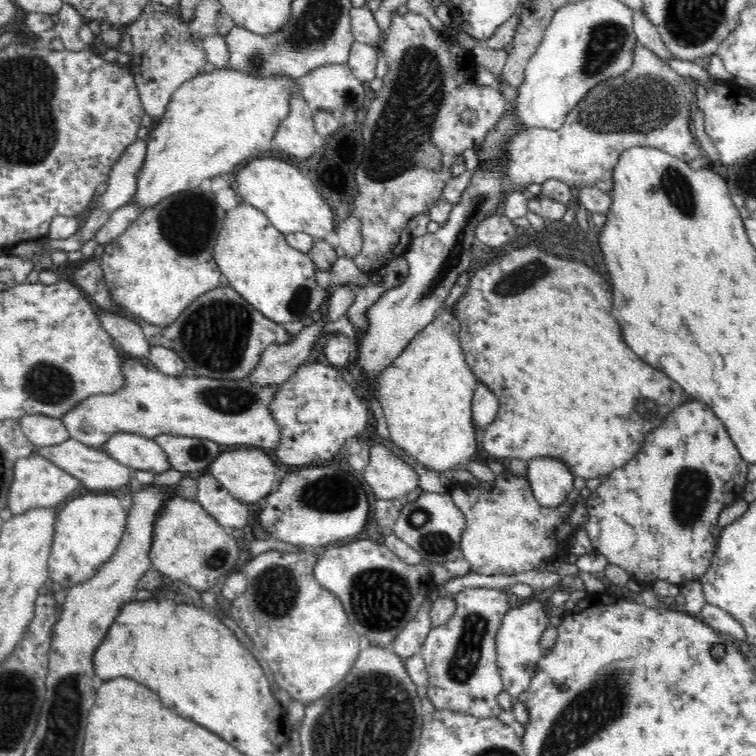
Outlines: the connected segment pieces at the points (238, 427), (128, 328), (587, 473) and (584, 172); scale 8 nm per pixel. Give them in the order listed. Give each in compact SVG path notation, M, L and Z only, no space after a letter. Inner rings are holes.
M125 358L121 370L124 375L122 388L118 388L114 394L88 396L60 418L71 438L79 440L83 445L96 448L102 446L117 432L142 435L149 439L160 434L170 434L208 439L219 443L223 449L256 448L268 453L280 442L280 425L268 409L278 385L254 385L248 378L225 381L200 376L168 376L158 370L142 366L133 358Z
M104 310L97 317L102 328L115 341L116 346L120 346L124 352L128 352L132 357L149 356L149 348L151 346L142 326L138 325L132 319L122 315L116 315L112 311Z
M534 235L534 240L526 240L523 248L486 262L483 264L485 268L470 274L468 290L451 309L460 321L458 339L466 363L478 382L494 391L500 403L498 416L484 427L482 450L493 458L526 461L551 456L565 462L578 478L603 480L640 452L644 436L659 426L672 408L684 402L684 389L664 372L642 362L624 344L622 334L618 334L620 326L612 318L612 294L608 292L608 282L592 268L550 256L544 248L542 241ZM638 404L644 410L642 414L638 414Z
M479 45L471 49L473 56L473 63L478 64L480 66L484 66L484 68L488 68L495 76L497 77L496 81L496 90L500 91L500 95L506 99L506 103L508 103L508 107L504 112L502 112L502 118L494 124L494 128L492 130L488 130L486 132L486 138L482 140L482 144L480 144L480 148L476 151L476 154L480 160L478 166L482 164L482 161L487 161L488 159L506 159L506 177L512 181L512 183L516 184L520 188L528 185L528 184L541 184L542 182L546 182L548 178L553 178L554 180L559 180L560 182L565 182L568 186L571 186L573 190L578 188L582 188L582 186L595 186L602 190L602 192L606 192L610 195L612 192L612 188L614 188L614 179L612 179L612 172L614 172L614 166L616 166L616 162L618 162L618 158L620 158L620 154L624 152L624 150L628 150L628 148L632 148L632 146L649 146L650 148L656 148L661 150L662 152L667 152L676 158L680 158L680 160L684 160L684 162L694 162L696 158L700 158L703 153L699 143L694 137L693 131L690 129L690 114L692 106L694 102L696 102L696 97L694 97L694 88L691 79L681 76L676 71L671 69L668 66L668 63L662 58L659 58L654 52L650 51L647 47L638 46L634 48L634 64L632 64L632 68L626 72L626 74L622 74L622 76L616 76L616 78L608 78L607 80L602 80L602 82L598 82L598 86L594 86L568 114L566 114L566 120L564 120L564 124L558 128L558 130L548 130L547 128L519 128L517 126L517 118L515 118L515 100L518 96L518 91L516 88L508 85L503 76L501 75L501 71L503 66L505 65L505 60L508 57L508 48L500 49L495 51L494 49L483 45Z

